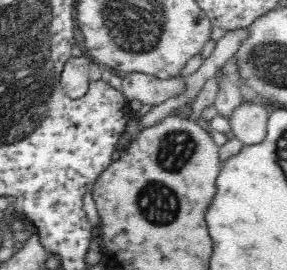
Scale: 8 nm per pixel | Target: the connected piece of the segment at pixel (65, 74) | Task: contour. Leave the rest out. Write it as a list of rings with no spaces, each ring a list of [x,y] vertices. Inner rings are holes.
[[[84,54],[81,57],[71,56],[60,72],[60,85],[70,98],[82,98],[92,85],[89,80],[90,58]]]

